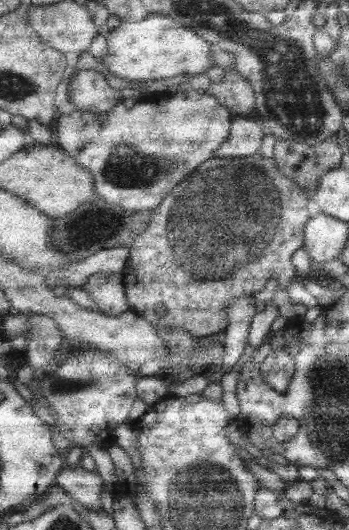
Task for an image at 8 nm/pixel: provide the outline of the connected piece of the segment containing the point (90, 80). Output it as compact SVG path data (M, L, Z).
M93 69L78 70L67 85L69 103L75 109L94 114L105 114L122 102L121 91L113 89L103 73Z

